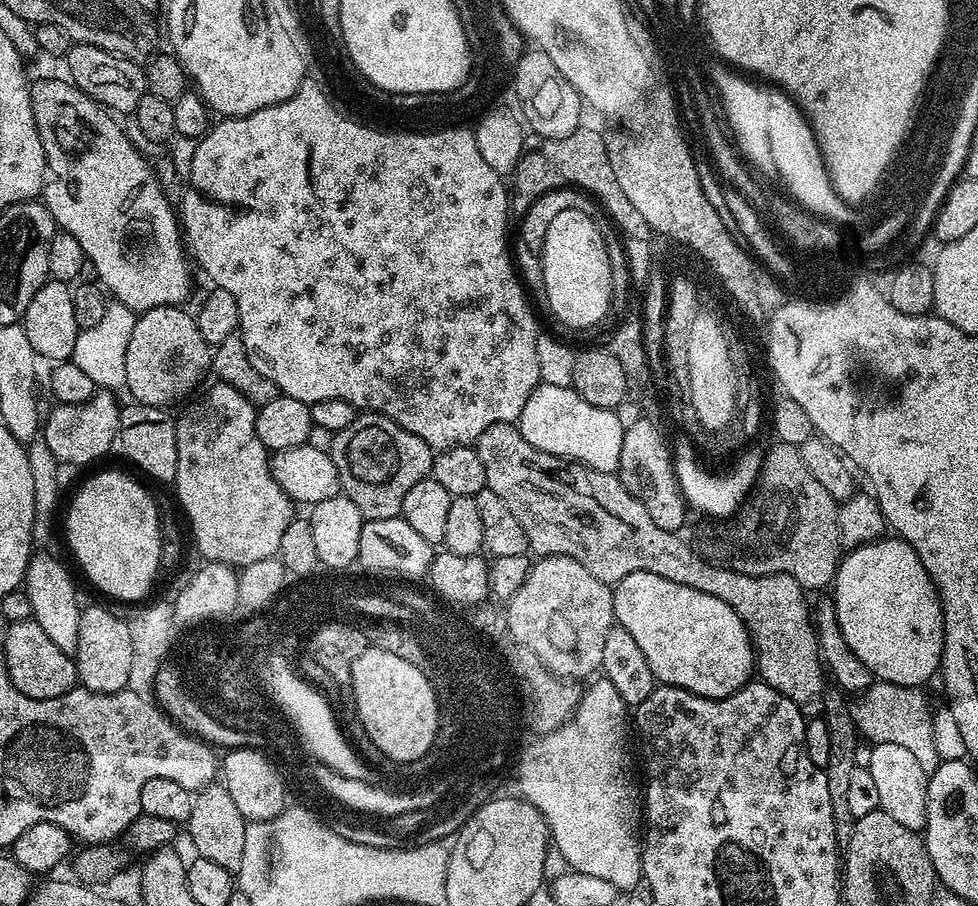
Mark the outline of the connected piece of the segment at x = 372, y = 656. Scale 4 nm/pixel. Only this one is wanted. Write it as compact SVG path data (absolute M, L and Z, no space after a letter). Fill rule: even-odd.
M367 647L360 657L354 661L352 672L352 697L356 702L354 712L360 716L360 726L366 730L366 734L387 756L401 756L403 760L408 756L419 755L424 751L426 742L432 740L432 728L434 727L434 715L439 712L441 706L431 681L423 676L422 667L410 662L402 662L395 654L386 654L386 650L378 650Z

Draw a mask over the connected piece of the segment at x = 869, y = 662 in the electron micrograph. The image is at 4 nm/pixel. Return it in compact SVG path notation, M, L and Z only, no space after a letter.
M881 538L874 540L870 544L861 544L859 548L853 548L841 559L837 570L836 579L834 581L834 601L836 605L838 626L841 627L841 634L845 636L846 642L849 644L850 650L854 652L862 660L862 662L870 669L873 677L877 681L886 683L894 683L902 687L920 688L933 675L934 677L940 671L940 659L942 658L942 650L944 649L944 607L940 605L940 596L936 593L934 582L930 578L930 574L926 574L926 566L922 566L922 562L918 558L916 551L910 545L899 538Z

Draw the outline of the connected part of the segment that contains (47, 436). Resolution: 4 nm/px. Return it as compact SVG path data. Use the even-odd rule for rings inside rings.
M100 390L86 402L57 403L53 411L47 413L42 424L42 438L61 465L92 464L102 459L111 450L112 444L114 448L120 434L121 405L116 404L112 396L115 395L111 391Z

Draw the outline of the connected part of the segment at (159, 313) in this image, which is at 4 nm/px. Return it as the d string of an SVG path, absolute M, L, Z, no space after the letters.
M164 305L162 307L152 307L150 310L141 313L135 322L134 330L132 330L132 336L130 336L130 342L128 342L128 348L126 352L126 385L127 391L130 390L133 401L144 405L154 405L156 407L169 407L170 403L178 401L182 396L186 395L188 392L192 391L201 380L202 376L207 374L207 372L211 369L211 353L212 348L211 345L205 341L202 336L202 332L198 330L197 322L195 317L189 312L189 314L185 311L186 308L179 305Z

